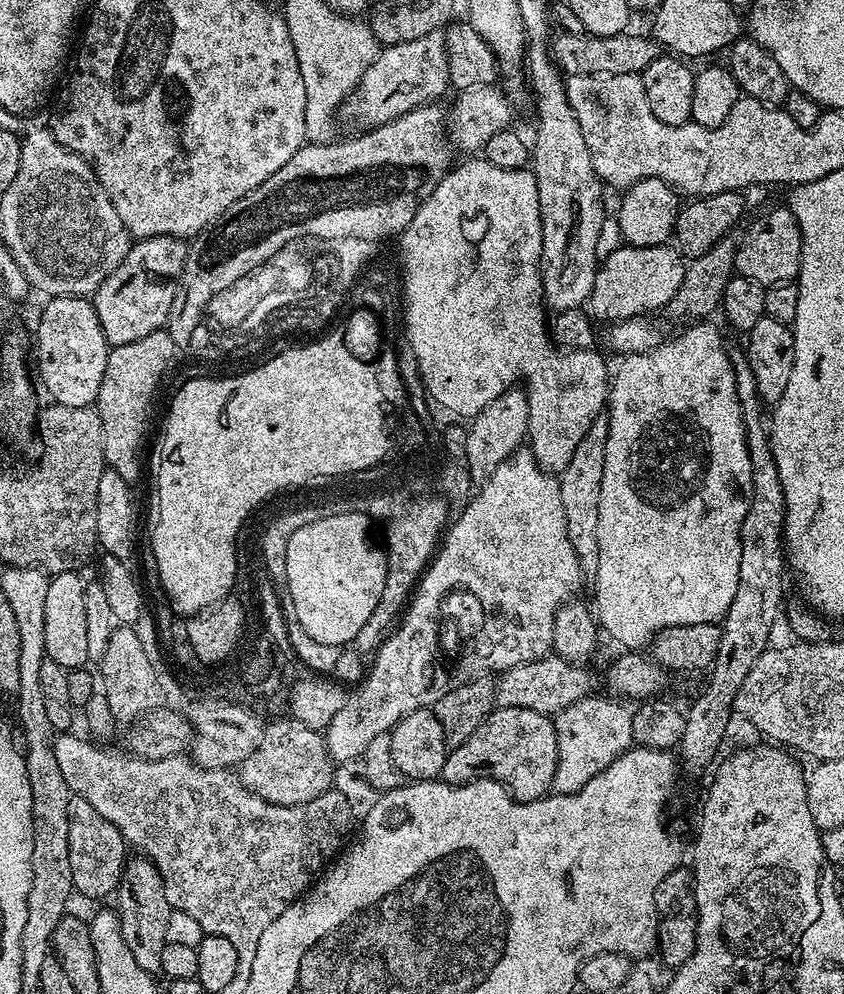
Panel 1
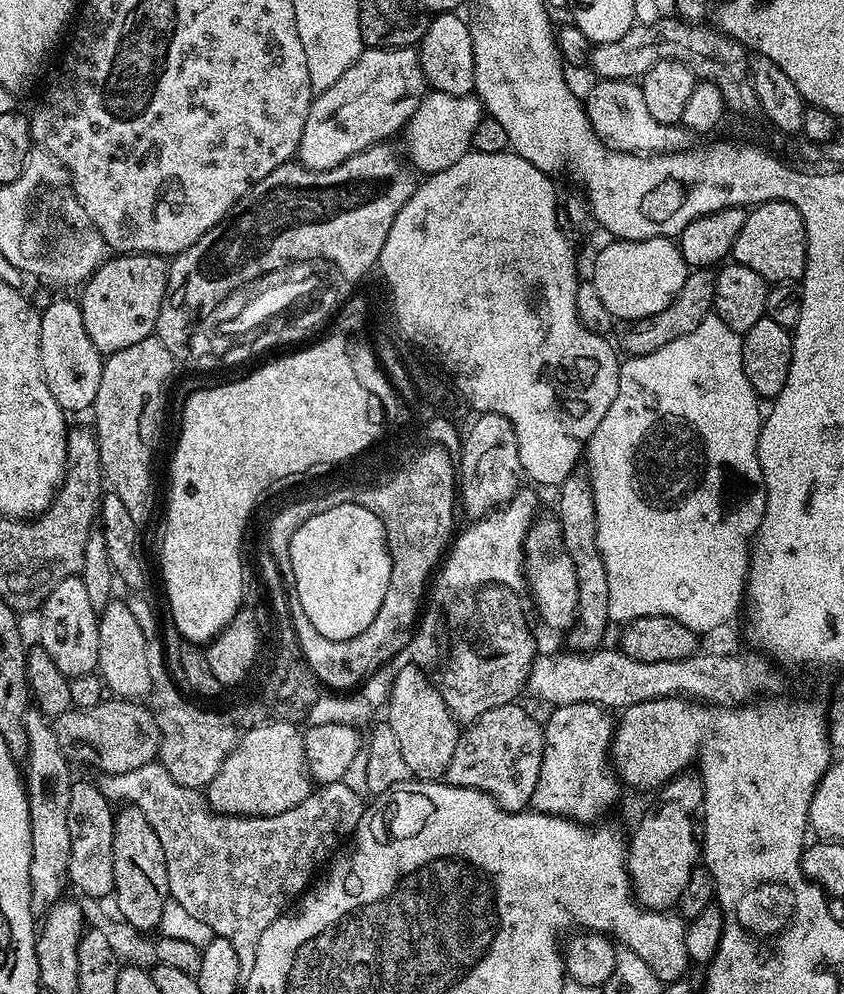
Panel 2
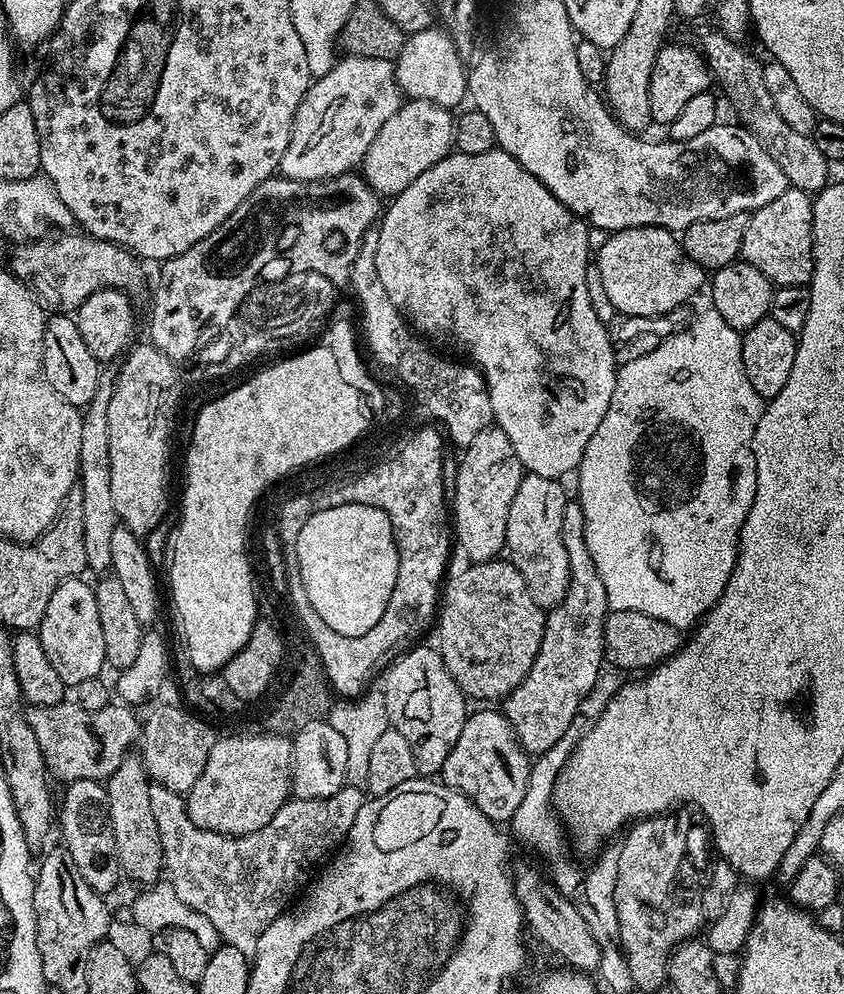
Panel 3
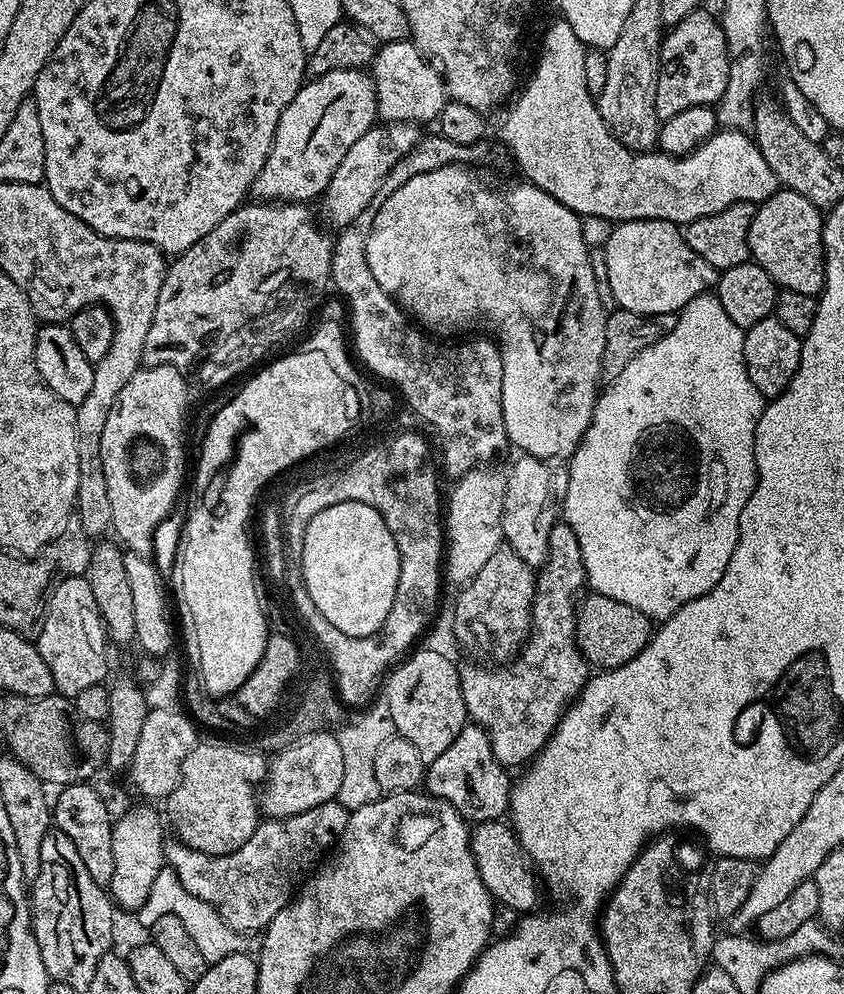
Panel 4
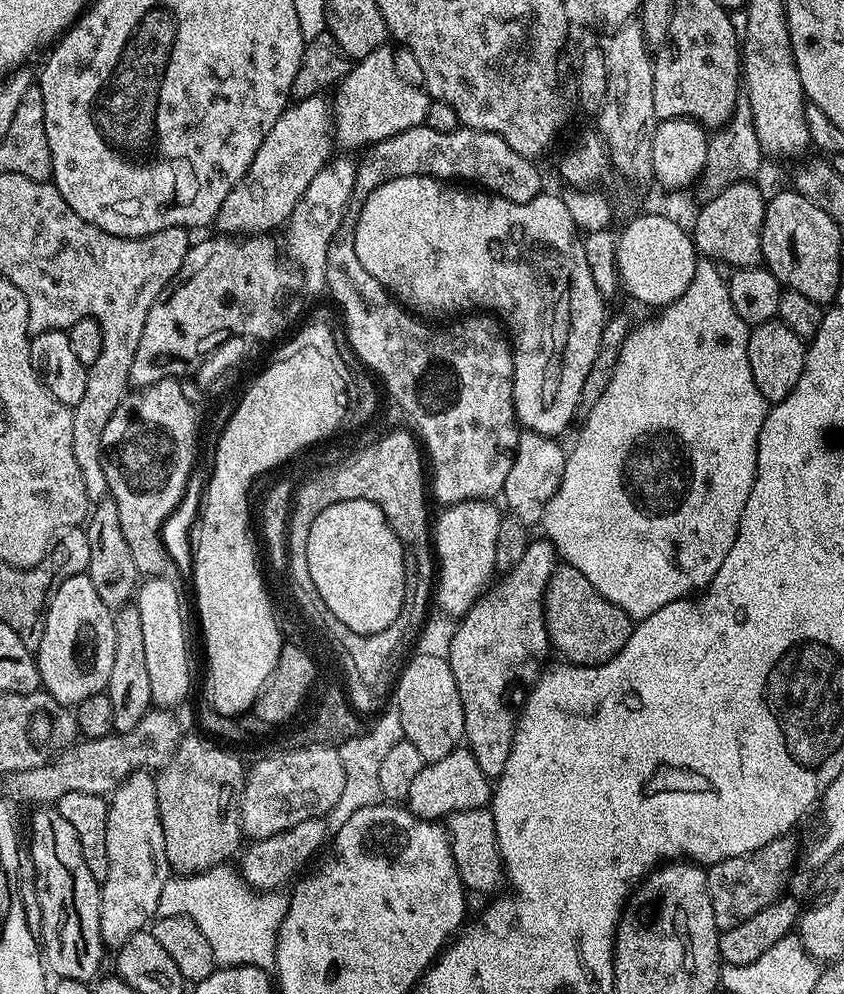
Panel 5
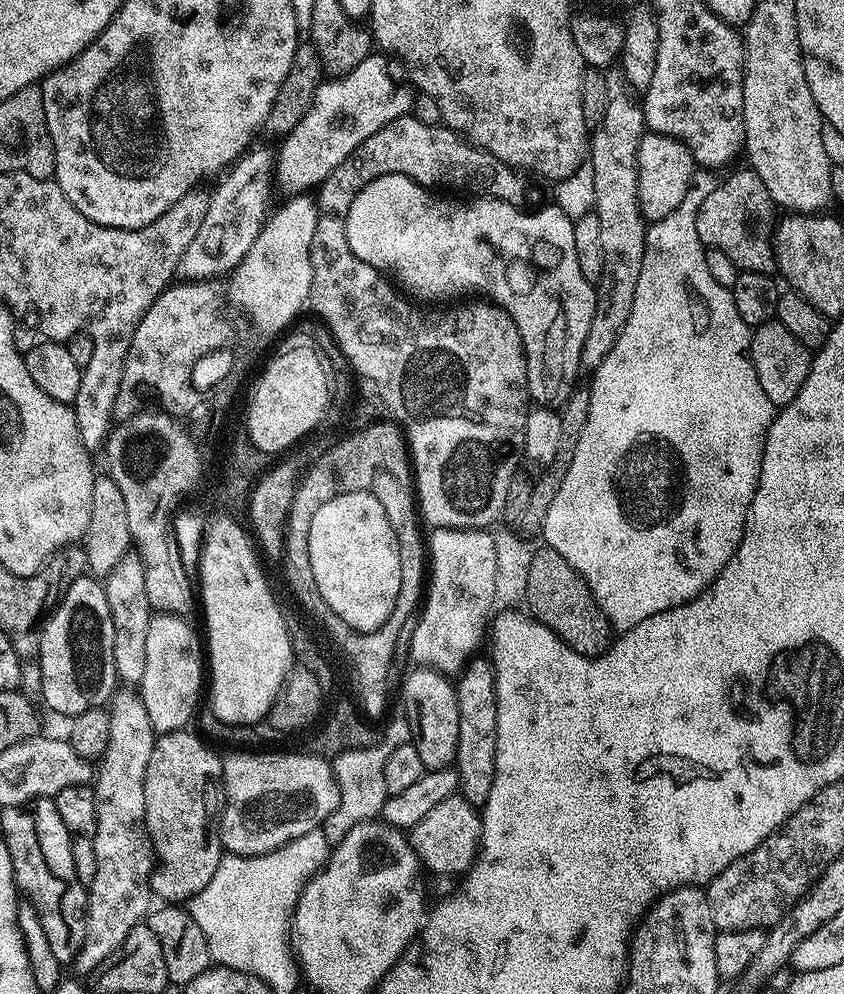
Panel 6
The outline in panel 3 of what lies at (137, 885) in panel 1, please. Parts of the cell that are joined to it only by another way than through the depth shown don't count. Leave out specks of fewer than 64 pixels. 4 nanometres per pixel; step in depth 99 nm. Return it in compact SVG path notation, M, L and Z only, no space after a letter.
M129 754L121 765L114 770L111 777L106 781L108 790L108 805L110 806L110 820L114 830L114 840L118 850L118 862L121 873L132 880L137 880L140 886L157 883L161 879L164 868L164 851L160 841L158 822L154 822L154 814L150 810L150 777L144 768L144 761L139 755Z

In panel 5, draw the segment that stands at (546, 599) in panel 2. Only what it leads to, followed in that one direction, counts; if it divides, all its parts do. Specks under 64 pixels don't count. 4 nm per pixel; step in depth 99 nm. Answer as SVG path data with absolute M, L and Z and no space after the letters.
M524 430L520 433L516 457L510 466L510 474L506 474L502 500L508 503L508 508L512 511L509 513L525 526L539 525L543 521L546 506L562 482L566 448L560 442L559 439L537 432Z

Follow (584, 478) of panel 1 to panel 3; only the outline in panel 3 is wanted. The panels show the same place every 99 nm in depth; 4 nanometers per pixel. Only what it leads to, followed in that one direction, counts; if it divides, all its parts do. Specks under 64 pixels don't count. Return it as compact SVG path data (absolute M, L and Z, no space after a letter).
M570 502L566 510L562 510L562 546L566 546L566 558L570 562L570 580L562 602L551 609L544 617L544 633L542 646L534 658L534 666L530 666L530 674L514 691L502 701L504 717L510 722L512 733L520 747L529 757L541 756L558 738L571 731L572 722L580 712L584 699L592 692L596 679L600 676L600 663L606 660L606 621L609 614L606 586L602 586L602 574L594 566L594 558L590 558L590 546L586 546L586 518L582 514L579 503Z

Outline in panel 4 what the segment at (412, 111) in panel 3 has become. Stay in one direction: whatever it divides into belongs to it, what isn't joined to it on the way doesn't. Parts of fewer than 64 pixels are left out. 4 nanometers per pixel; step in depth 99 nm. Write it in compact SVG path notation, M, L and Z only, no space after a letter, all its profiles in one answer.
M377 122L373 124L354 146L346 153L346 158L334 170L334 176L326 186L322 203L324 203L324 216L330 223L336 224L337 229L347 226L366 206L370 206L378 186L382 186L382 178L390 174L390 170L395 166L403 156L410 154L410 150L415 146L422 135L421 129L412 122Z

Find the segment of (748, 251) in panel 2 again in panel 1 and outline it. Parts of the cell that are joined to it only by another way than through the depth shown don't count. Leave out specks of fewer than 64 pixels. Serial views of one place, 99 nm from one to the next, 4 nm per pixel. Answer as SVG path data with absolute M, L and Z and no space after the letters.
M791 207L772 208L764 212L745 232L740 236L740 245L736 247L735 271L739 275L750 278L754 282L763 284L787 284L795 281L800 275L800 263L802 262L802 234L798 222L794 218Z

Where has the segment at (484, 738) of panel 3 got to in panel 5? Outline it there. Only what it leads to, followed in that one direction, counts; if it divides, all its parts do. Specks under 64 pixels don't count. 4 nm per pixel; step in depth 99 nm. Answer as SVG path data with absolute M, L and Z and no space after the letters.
M461 746L446 754L446 758L425 763L418 776L410 782L406 807L418 819L436 822L458 810L488 808L493 787L493 781L486 774L482 774L482 766L478 766L472 751L466 746Z

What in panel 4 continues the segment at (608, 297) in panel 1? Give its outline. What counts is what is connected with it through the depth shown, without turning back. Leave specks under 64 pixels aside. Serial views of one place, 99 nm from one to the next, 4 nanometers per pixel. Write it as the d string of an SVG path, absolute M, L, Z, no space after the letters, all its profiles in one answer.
M640 219L621 221L613 228L602 251L606 258L607 281L619 309L645 318L659 318L666 313L679 313L693 298L715 287L717 269L690 248L679 225L669 220Z

